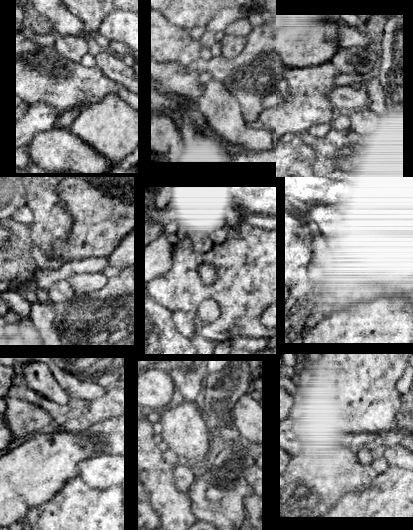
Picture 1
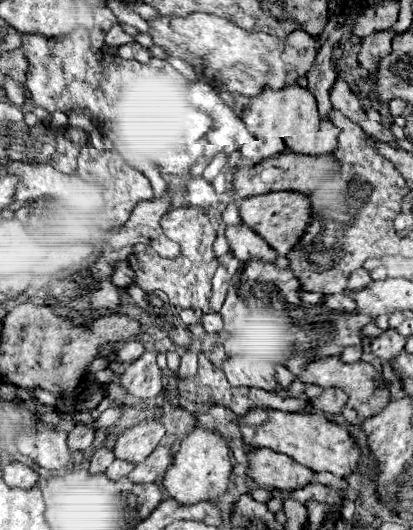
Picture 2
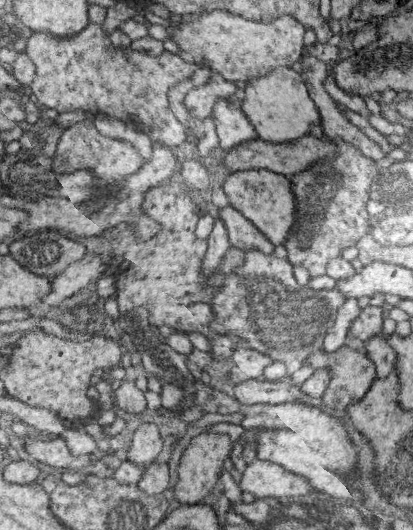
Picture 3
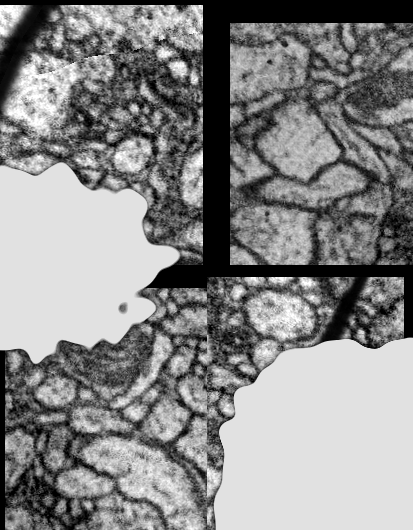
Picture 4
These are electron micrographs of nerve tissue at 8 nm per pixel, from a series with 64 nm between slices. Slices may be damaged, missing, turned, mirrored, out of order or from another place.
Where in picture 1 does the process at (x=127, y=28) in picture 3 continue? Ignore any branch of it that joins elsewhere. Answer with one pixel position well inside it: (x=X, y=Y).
(x=241, y=27)

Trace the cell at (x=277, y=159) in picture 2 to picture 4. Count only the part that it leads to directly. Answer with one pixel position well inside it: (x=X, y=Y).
(x=341, y=180)

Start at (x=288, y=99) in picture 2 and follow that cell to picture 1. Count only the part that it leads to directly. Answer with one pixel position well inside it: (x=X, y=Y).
(x=111, y=127)

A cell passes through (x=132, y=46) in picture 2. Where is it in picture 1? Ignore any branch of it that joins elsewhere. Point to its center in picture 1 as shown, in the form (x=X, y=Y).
(x=230, y=46)

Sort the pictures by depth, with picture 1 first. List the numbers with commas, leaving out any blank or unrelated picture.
1, 4, 3, 2

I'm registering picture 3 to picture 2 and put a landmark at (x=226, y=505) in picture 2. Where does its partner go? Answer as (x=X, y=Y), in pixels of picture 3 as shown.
(x=213, y=514)

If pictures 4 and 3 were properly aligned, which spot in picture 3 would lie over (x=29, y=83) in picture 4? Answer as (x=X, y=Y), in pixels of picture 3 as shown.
(x=58, y=382)

